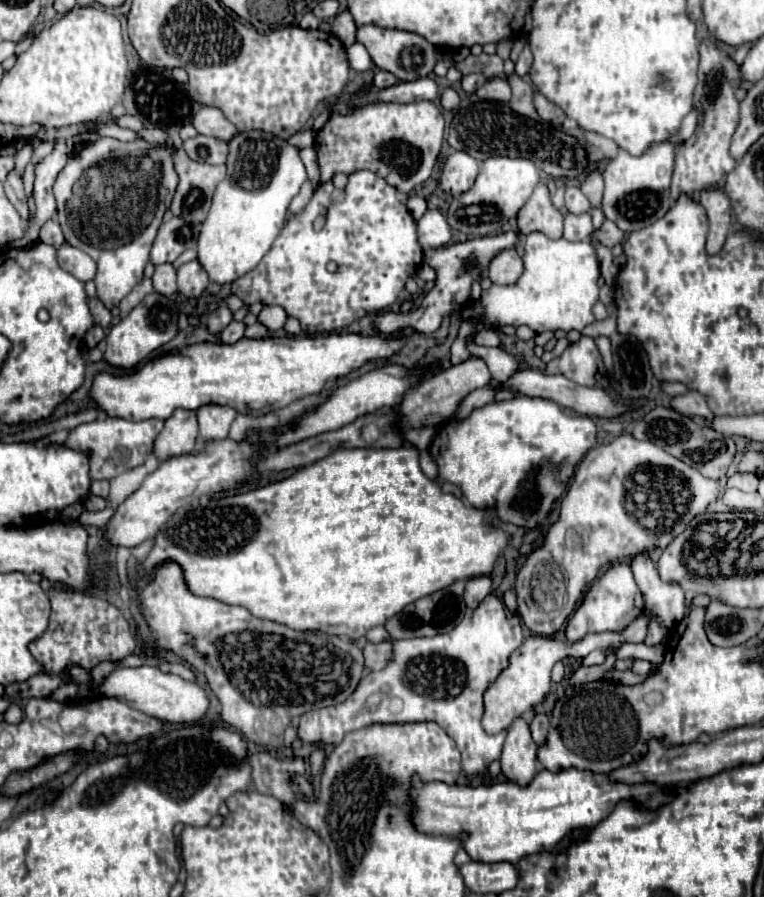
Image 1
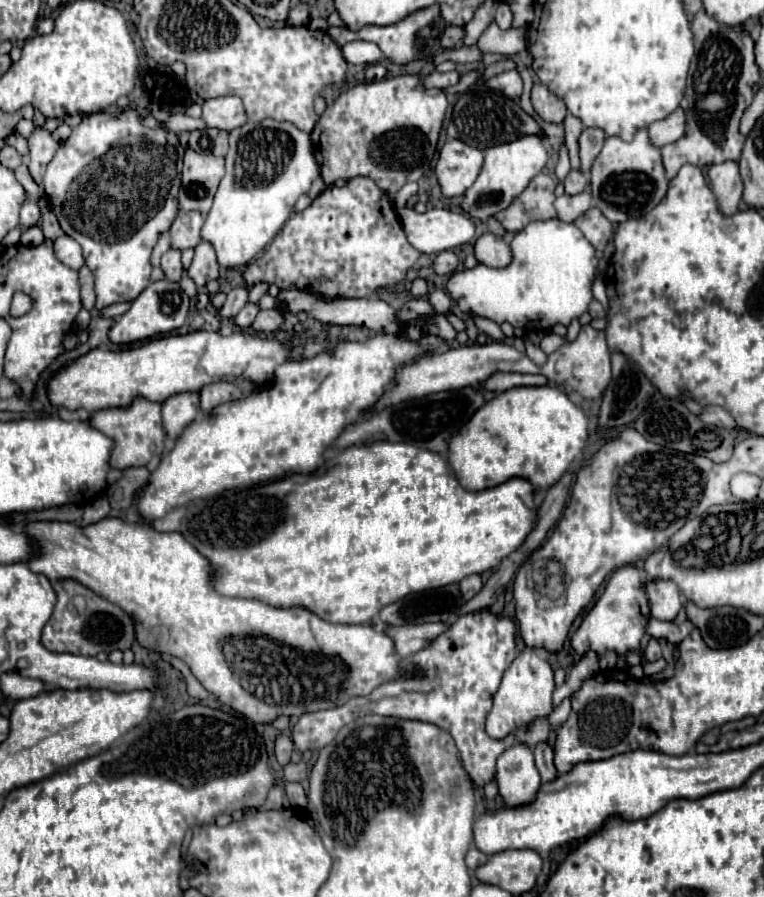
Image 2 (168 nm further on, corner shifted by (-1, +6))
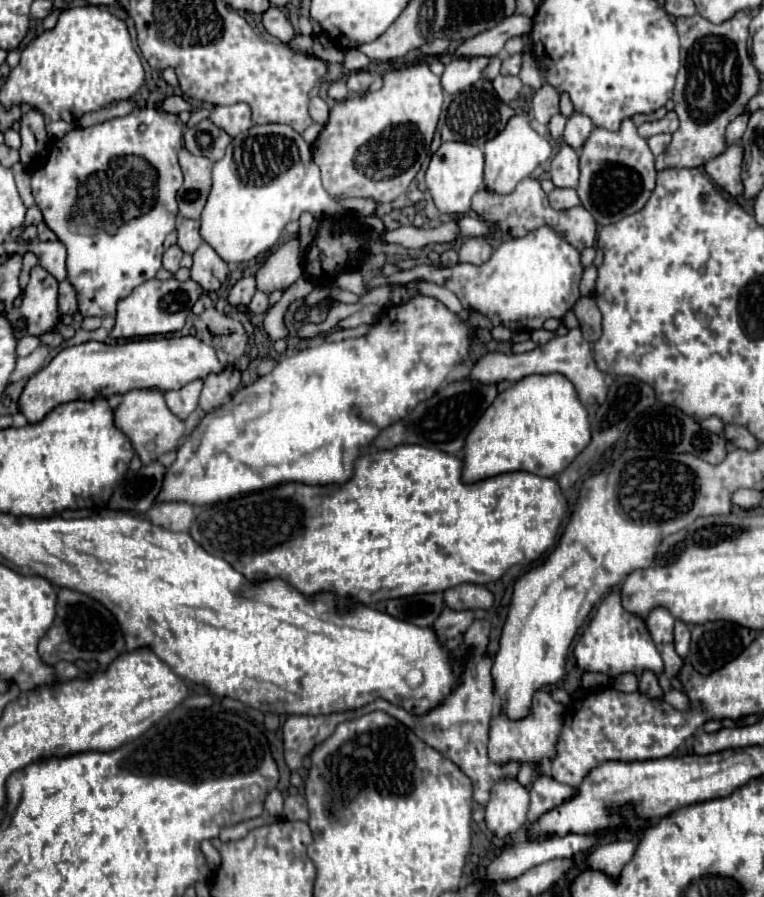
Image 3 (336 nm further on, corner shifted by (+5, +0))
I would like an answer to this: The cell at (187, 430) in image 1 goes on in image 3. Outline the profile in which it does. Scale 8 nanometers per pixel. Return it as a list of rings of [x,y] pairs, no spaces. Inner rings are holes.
[[[197,379],[197,381],[191,381],[189,385],[181,387],[179,391],[167,391],[167,393],[165,393],[167,407],[169,407],[177,417],[185,419],[191,411],[197,409],[201,387],[203,387],[203,379]]]

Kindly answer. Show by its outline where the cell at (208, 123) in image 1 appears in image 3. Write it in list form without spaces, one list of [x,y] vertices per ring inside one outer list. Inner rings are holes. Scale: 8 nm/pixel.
[[[235,103],[229,107],[213,107],[209,119],[217,127],[225,129],[231,137],[237,137],[237,133],[243,133],[245,129],[253,127],[251,107],[247,103]]]

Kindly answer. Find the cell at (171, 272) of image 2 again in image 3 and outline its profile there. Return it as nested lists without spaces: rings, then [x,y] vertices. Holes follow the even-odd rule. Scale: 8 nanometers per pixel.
[[[171,245],[167,251],[165,251],[165,257],[163,257],[163,267],[171,273],[175,273],[179,269],[179,263],[181,263],[181,257],[183,257],[183,251],[179,249],[179,245]]]

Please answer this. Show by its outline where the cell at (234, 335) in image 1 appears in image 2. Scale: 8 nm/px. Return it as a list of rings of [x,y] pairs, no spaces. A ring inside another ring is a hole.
[[[247,303],[247,305],[245,305],[245,307],[235,315],[235,325],[241,327],[241,329],[251,327],[251,323],[253,323],[253,319],[255,319],[257,313],[259,313],[257,305],[255,305],[255,303]]]

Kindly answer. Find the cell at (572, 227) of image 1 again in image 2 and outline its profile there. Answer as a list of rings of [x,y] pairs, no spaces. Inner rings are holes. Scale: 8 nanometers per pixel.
[[[583,191],[579,195],[563,195],[557,197],[555,201],[555,209],[561,221],[565,223],[573,223],[577,217],[581,217],[583,213],[587,213],[587,209],[591,207],[591,193]]]

